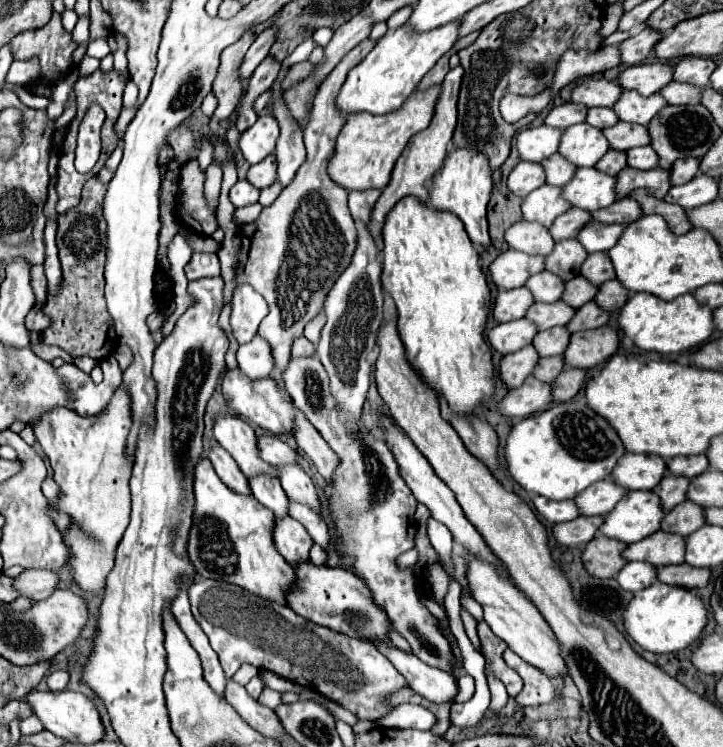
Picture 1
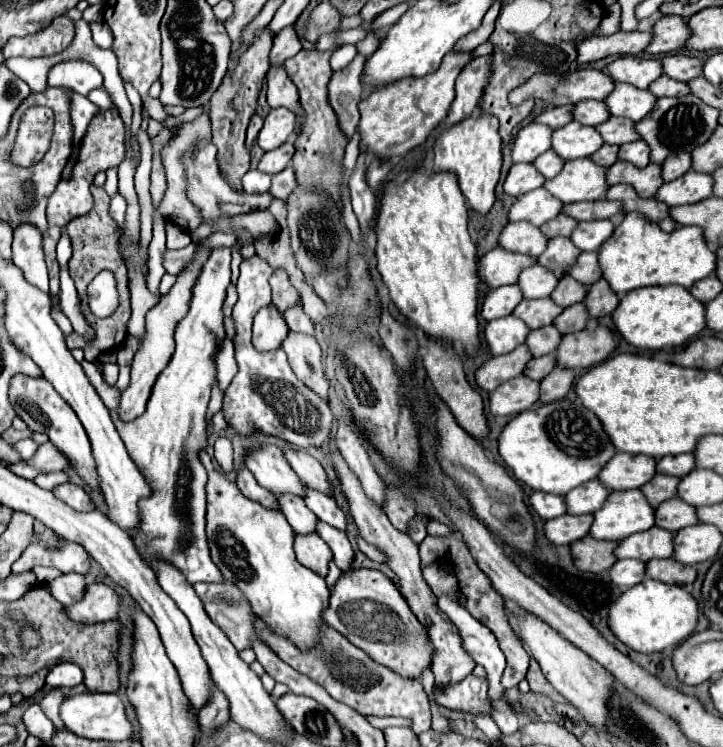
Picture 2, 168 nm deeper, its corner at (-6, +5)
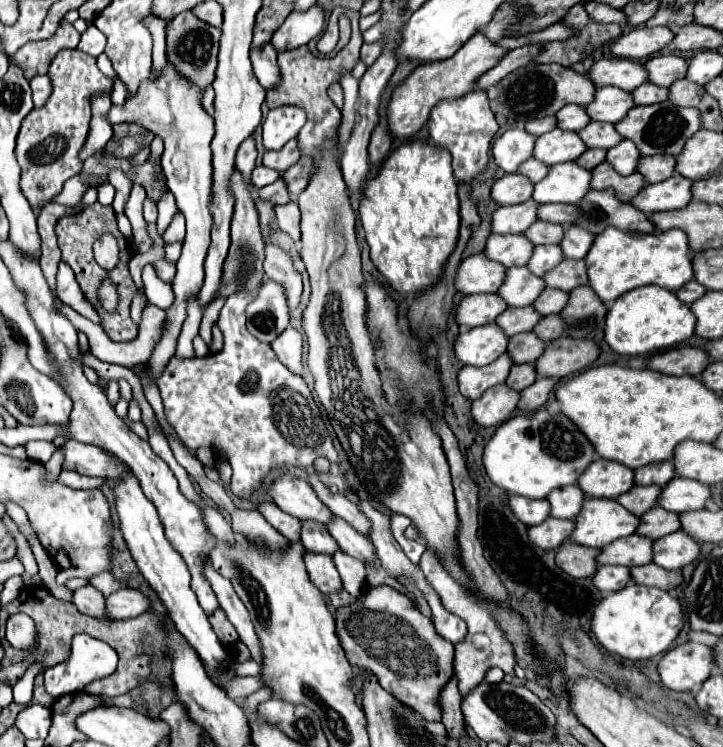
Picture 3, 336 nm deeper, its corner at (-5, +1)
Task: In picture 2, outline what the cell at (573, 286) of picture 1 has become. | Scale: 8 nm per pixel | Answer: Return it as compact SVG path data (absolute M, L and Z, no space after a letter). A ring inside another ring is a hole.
M570 275L562 277L556 291L550 295L560 307L570 307L574 303L580 303L584 301L584 295L588 293L588 289L580 283L576 283L576 279L572 279Z

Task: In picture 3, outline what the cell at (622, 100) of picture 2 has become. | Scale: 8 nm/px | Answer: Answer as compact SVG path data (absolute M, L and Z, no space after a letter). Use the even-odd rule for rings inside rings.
M599 87L595 91L595 99L585 105L585 111L591 121L617 123L627 115L631 107L635 107L631 93L619 91L619 87Z

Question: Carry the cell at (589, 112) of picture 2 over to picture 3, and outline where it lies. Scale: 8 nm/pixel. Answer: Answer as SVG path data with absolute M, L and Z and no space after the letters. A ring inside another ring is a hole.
M565 105L563 109L557 111L555 119L557 119L557 127L567 131L579 131L589 123L589 115L581 105Z

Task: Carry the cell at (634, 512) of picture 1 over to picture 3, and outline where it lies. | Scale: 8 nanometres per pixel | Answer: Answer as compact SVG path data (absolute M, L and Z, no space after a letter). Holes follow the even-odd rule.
M587 497L583 511L575 517L575 529L569 541L585 547L605 547L619 537L633 535L639 525L639 517L631 515L615 499L595 499Z

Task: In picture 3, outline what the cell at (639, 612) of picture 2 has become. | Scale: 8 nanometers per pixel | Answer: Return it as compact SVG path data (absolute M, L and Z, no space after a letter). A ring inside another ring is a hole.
M627 585L615 593L609 593L593 609L591 631L595 639L611 653L621 659L641 661L665 653L683 627L683 611L677 597L657 587Z

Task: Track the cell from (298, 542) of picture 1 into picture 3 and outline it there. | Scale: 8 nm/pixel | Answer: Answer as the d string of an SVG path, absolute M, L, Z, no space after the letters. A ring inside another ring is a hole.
M307 553L305 555L305 565L311 583L325 595L329 597L331 593L337 593L343 589L343 583L339 579L337 567L329 555L321 553Z

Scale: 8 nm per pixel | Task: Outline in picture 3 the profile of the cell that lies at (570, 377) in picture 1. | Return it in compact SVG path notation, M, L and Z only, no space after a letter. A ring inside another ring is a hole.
M539 377L531 387L523 389L523 391L519 393L521 399L519 399L517 409L525 411L525 413L533 413L533 411L537 411L537 409L549 399L549 393L553 391L555 383L557 383L557 381L551 379L551 377Z

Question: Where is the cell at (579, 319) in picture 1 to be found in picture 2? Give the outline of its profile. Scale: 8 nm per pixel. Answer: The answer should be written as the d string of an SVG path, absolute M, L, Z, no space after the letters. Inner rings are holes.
M576 303L572 307L566 307L562 311L562 315L558 315L554 325L560 329L562 335L568 335L568 333L582 331L586 327L588 319L590 319L590 315L588 315L588 309L584 307L584 303Z

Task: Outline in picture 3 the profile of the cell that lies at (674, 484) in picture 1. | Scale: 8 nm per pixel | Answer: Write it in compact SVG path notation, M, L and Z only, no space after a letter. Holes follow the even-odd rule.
M635 485L635 487L631 487L631 491L619 495L617 503L627 507L627 511L631 511L633 515L641 517L645 511L655 507L655 501L657 501L659 493L661 493L661 489L657 485L649 485L649 487Z

